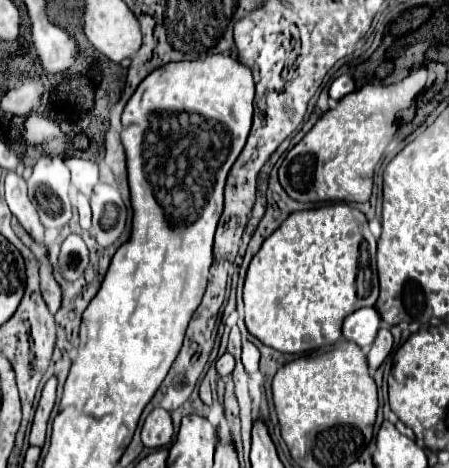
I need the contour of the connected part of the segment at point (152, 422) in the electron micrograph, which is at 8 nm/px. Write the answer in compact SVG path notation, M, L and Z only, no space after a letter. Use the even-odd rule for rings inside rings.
M156 408L148 414L142 426L142 442L148 448L162 448L172 444L174 438L174 426L168 410Z

